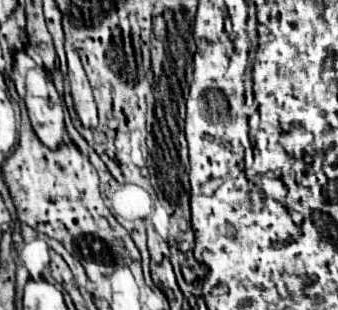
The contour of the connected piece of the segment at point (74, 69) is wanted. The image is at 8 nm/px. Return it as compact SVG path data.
M71 43L65 45L67 51L67 63L69 63L69 81L71 81L71 95L75 101L75 111L81 119L81 123L89 129L97 127L97 107L93 101L93 93L89 87L89 81L85 77L81 59Z

